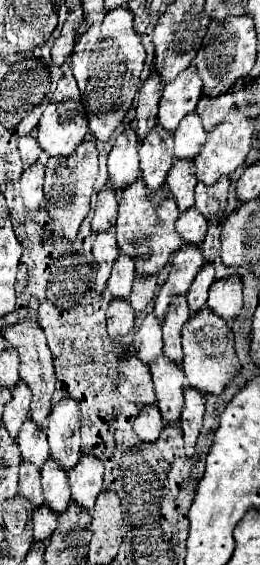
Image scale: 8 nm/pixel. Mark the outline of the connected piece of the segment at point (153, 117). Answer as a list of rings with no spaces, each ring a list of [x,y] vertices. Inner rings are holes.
[[[155,69],[143,83],[139,91],[139,103],[137,103],[137,119],[133,123],[139,139],[145,139],[145,135],[155,127],[157,123],[157,105],[159,97],[163,93],[163,81],[159,81],[159,73]]]

